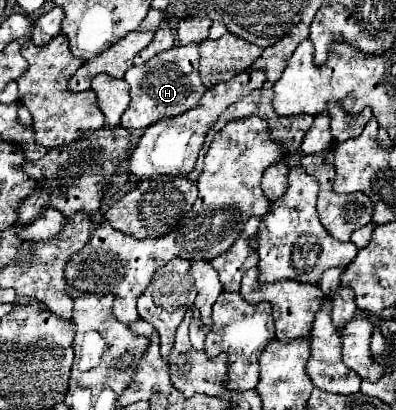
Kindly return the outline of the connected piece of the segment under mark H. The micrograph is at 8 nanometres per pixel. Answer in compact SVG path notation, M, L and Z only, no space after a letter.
M175 45L169 51L163 51L155 57L151 57L147 63L139 67L131 67L125 73L125 81L131 87L131 105L123 113L123 127L125 129L145 129L153 125L157 119L175 117L199 103L199 97L207 91L207 87L201 83L199 73L199 49L197 45Z

